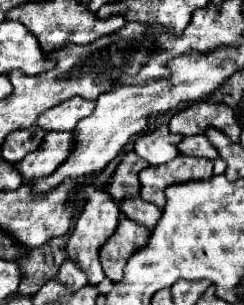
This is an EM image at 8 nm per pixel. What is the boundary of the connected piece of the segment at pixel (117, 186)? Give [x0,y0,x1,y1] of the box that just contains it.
[106,152,146,200]

